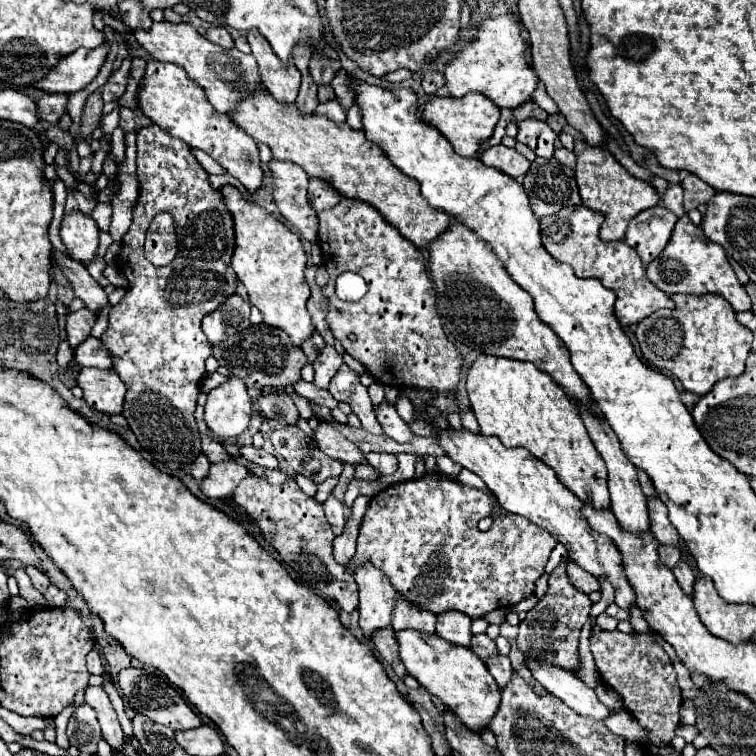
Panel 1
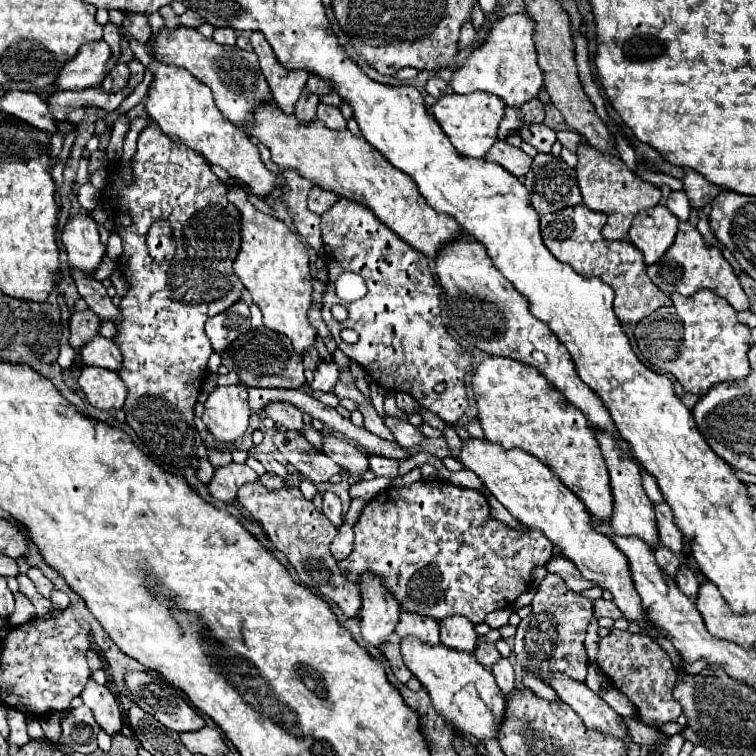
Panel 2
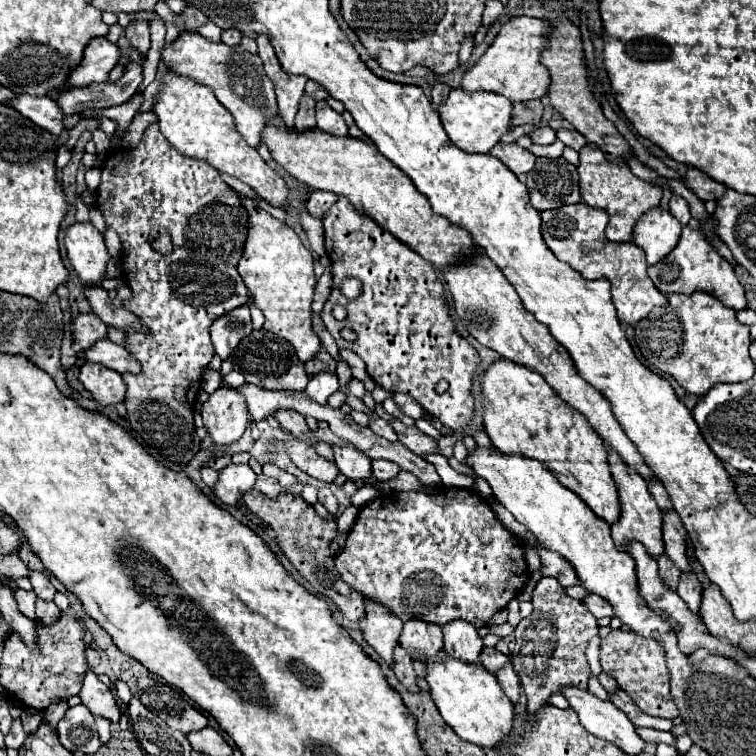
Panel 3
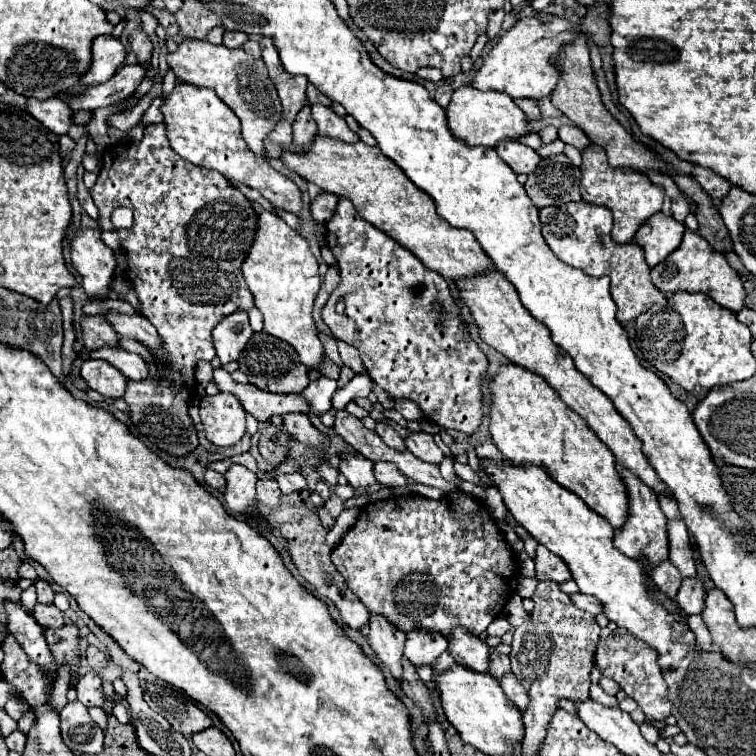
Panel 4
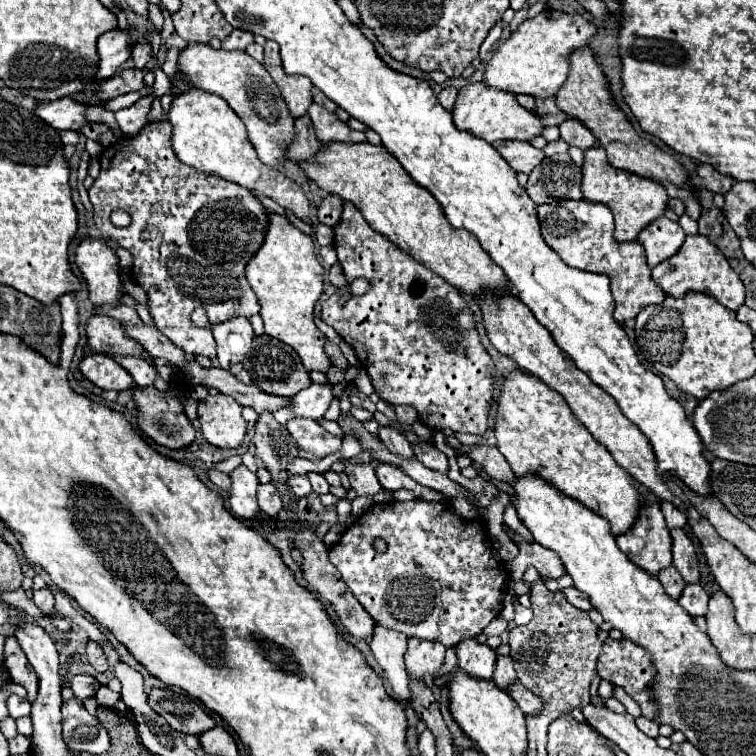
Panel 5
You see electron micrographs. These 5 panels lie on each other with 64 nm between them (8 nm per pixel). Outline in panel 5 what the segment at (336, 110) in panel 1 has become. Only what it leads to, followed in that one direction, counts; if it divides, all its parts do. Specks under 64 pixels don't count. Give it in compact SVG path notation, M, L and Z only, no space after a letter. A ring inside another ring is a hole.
M312 104L308 116L314 124L318 142L322 142L324 146L332 142L354 142L354 130L348 128L348 124L340 122L340 118L334 112L328 112L326 108Z

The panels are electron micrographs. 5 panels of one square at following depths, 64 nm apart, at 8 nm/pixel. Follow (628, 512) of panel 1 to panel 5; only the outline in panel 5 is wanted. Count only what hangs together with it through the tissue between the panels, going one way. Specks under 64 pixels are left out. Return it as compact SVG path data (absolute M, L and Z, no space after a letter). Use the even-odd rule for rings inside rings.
M656 500L646 502L638 522L632 530L618 536L616 544L630 562L648 574L658 574L672 564L672 536Z

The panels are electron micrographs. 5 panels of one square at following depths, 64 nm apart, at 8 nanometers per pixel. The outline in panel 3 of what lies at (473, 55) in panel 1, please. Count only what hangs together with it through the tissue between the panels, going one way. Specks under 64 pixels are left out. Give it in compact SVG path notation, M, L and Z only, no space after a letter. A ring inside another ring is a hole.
M514 16L502 26L496 40L484 52L484 56L472 68L468 68L468 72L462 78L462 88L468 92L496 92L506 96L510 102L526 102L532 98L546 96L550 88L550 72L540 62L540 56L546 50L552 32L554 26L544 18Z

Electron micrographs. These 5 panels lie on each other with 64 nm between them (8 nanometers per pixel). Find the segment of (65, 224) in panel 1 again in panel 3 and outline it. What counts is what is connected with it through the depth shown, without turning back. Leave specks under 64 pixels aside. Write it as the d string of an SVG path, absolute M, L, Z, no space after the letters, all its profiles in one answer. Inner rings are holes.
M74 224L64 238L68 260L78 272L84 286L100 286L106 278L106 266L110 254L106 250L102 234L90 224Z

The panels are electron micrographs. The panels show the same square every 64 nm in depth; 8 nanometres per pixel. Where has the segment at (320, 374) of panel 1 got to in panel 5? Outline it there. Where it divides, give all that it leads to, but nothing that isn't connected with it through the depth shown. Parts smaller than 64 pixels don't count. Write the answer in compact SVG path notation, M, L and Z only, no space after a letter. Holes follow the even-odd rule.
M312 384L298 392L296 396L290 398L290 404L282 406L278 412L274 412L276 422L286 424L292 418L312 418L312 420L322 420L324 414L330 408L332 402L332 388L322 386L322 384Z

